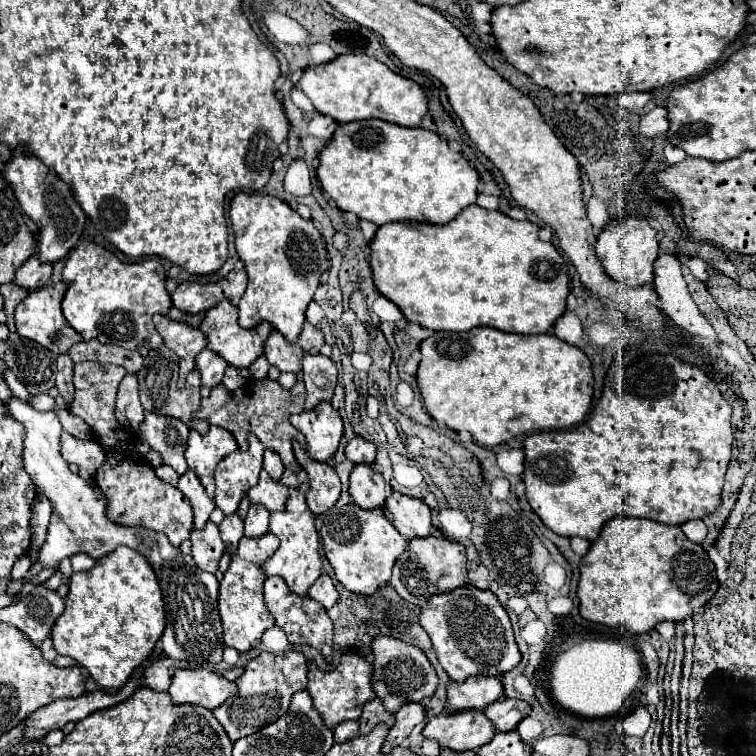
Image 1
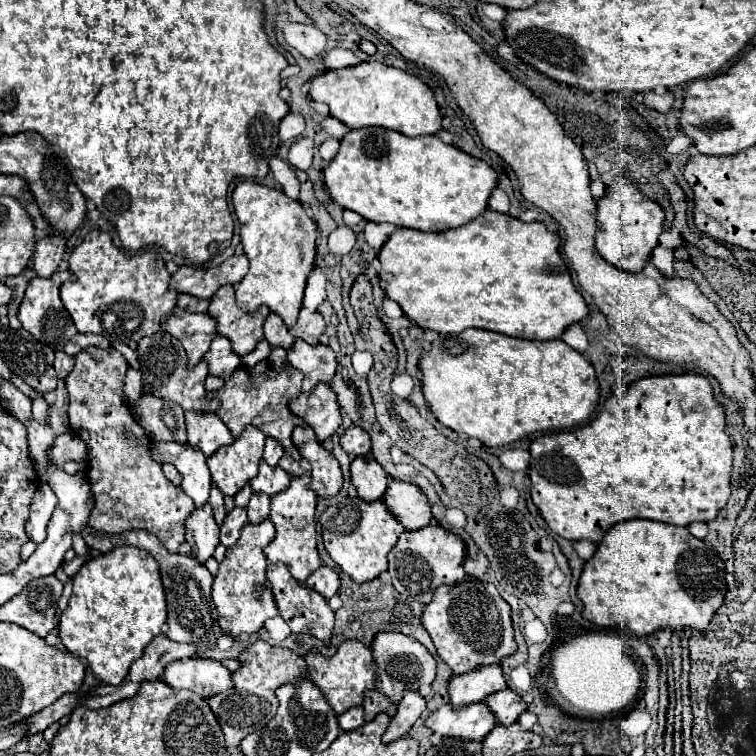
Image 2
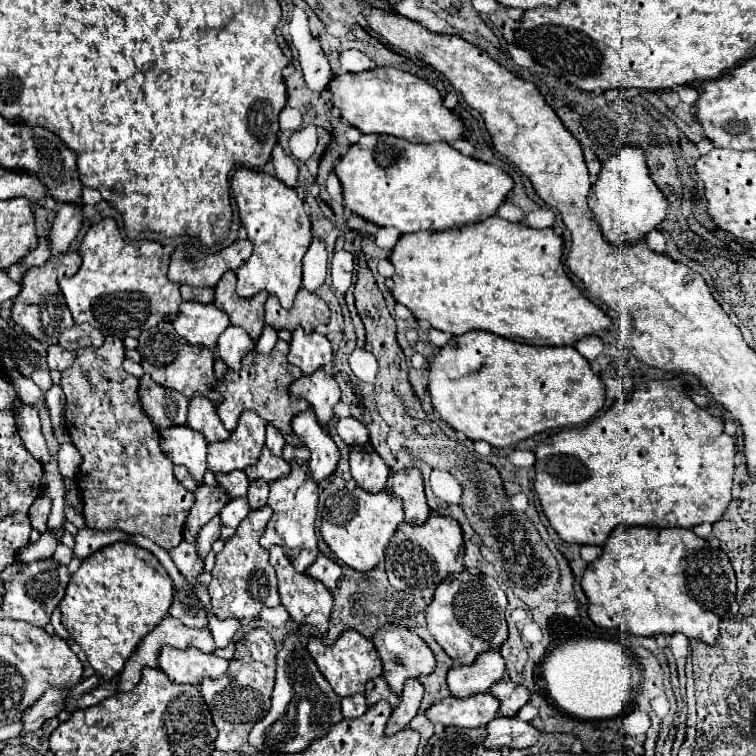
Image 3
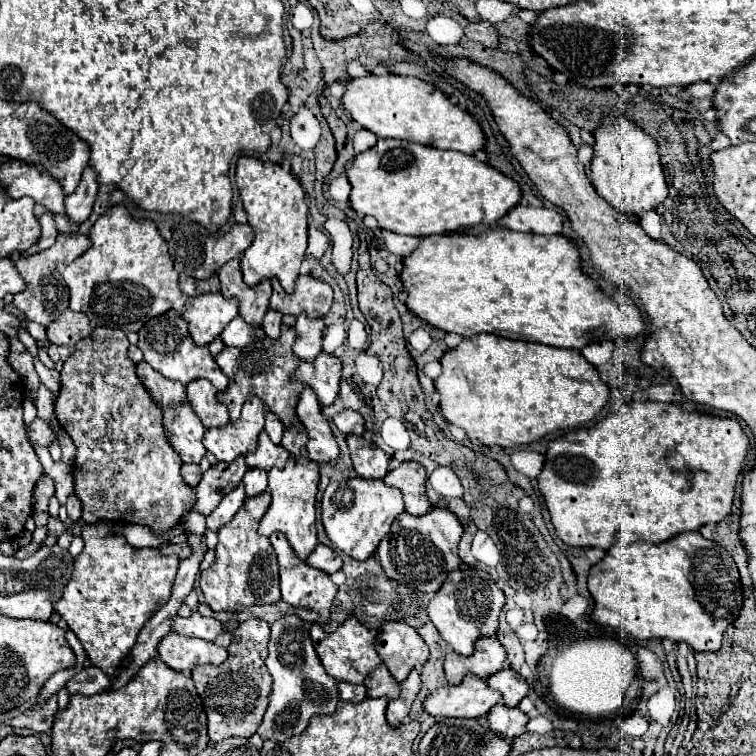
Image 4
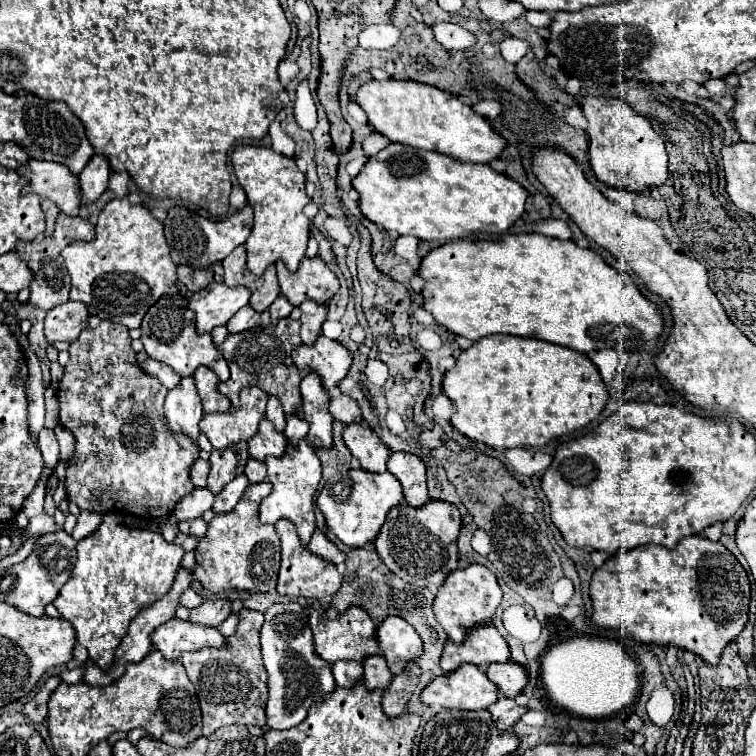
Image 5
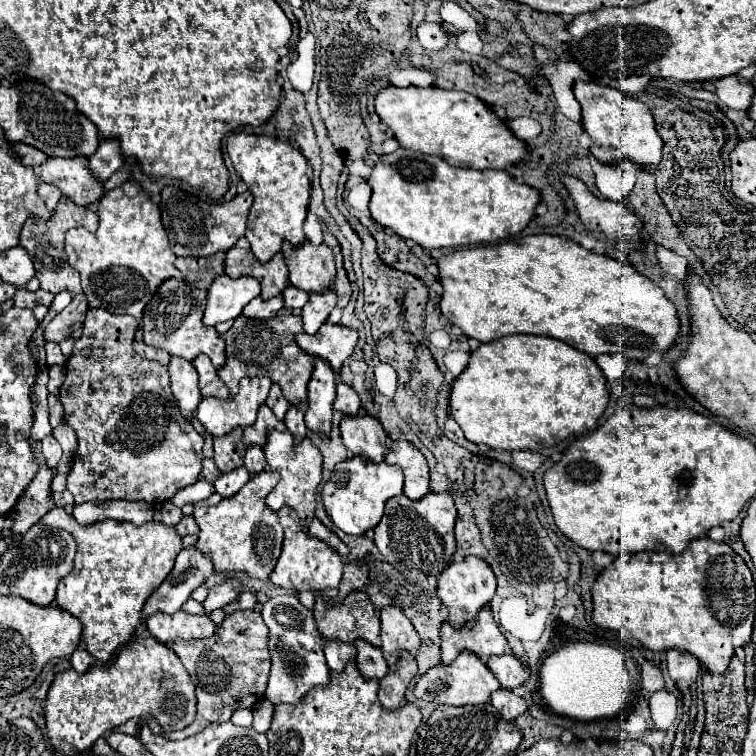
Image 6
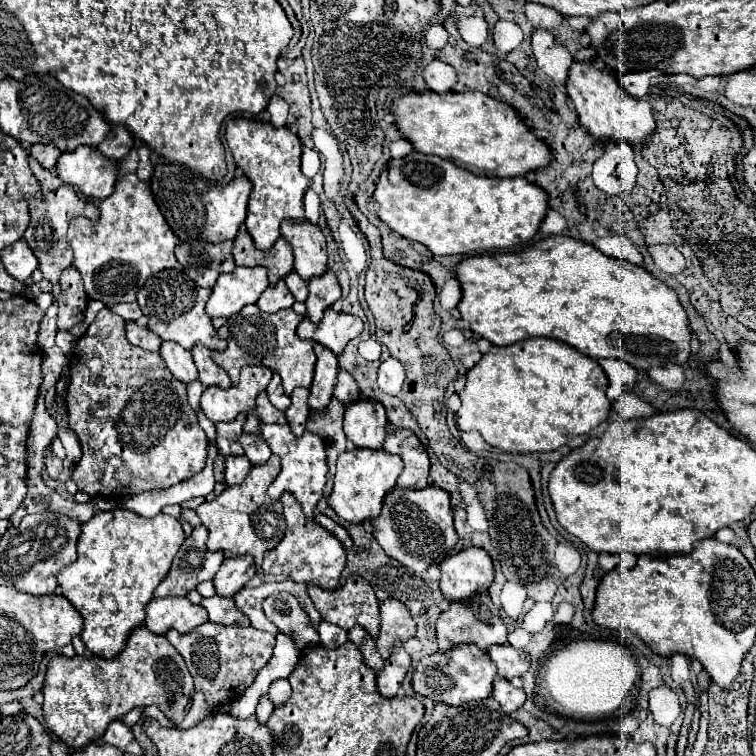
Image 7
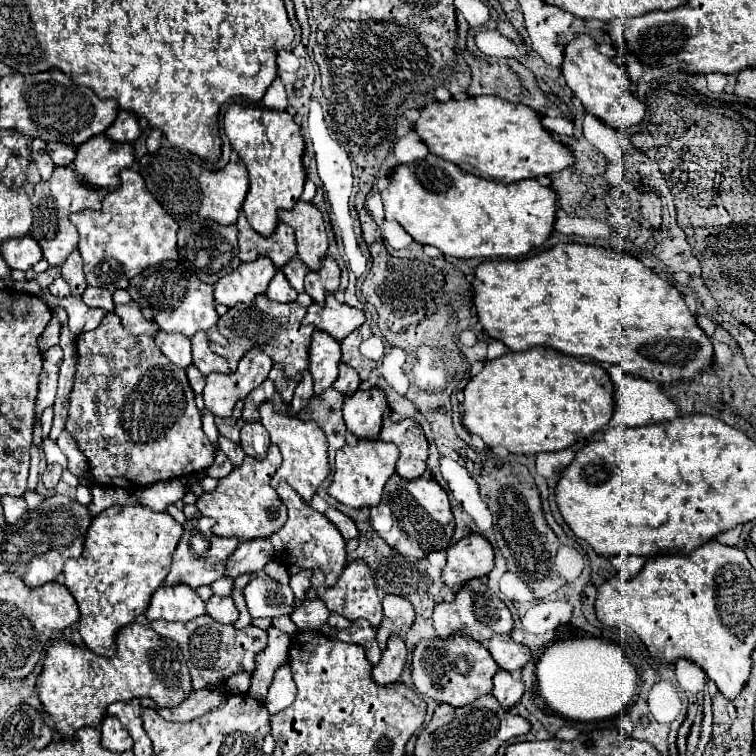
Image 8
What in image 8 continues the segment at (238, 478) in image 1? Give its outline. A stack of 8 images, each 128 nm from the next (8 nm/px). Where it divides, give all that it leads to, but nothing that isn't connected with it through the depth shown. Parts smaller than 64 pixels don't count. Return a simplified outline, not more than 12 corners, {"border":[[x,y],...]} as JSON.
{"border":[[252,348],[236,372],[212,372],[206,408],[228,418],[268,378],[272,358]]}

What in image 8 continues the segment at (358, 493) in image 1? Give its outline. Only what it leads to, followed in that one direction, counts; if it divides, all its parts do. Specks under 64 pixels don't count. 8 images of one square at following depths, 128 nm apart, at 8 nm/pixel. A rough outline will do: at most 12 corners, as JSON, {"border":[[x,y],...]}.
{"border":[[356,390],[344,400],[346,428],[356,438],[378,438],[386,396]]}

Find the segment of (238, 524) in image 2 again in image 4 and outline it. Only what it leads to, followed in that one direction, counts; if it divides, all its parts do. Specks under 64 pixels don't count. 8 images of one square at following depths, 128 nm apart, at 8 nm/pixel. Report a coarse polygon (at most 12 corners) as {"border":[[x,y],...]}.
{"border":[[238,484],[208,516],[208,528],[218,530],[232,520],[246,498]]}

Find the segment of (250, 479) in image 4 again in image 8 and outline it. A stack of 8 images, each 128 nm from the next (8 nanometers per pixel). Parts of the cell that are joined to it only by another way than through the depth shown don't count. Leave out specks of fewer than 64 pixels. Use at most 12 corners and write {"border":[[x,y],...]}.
{"border":[[246,422],[240,446],[248,456],[264,458],[270,446],[260,422]]}

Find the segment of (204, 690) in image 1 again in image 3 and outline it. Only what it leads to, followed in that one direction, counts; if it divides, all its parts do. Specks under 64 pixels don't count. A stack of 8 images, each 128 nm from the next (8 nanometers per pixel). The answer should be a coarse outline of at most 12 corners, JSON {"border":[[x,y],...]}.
{"border":[[164,646],[158,660],[178,684],[220,678],[228,660]]}

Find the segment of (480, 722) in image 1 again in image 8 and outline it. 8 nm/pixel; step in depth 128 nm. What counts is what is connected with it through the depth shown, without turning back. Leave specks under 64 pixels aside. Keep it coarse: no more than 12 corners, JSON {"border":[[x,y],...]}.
{"border":[[464,632],[420,640],[420,694],[466,706],[492,692],[498,664]]}

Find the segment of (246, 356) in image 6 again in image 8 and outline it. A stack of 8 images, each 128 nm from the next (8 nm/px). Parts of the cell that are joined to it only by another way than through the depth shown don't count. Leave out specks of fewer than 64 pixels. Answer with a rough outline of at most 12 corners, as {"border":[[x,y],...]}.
{"border":[[266,294],[218,320],[230,344],[212,342],[236,370],[252,346],[300,380],[314,328],[306,308]]}

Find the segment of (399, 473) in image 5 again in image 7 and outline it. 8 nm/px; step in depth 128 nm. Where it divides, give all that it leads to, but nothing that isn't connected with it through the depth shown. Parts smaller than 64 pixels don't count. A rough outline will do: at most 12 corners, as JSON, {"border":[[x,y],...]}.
{"border":[[392,428],[384,450],[404,462],[398,486],[428,484],[428,452],[408,428]]}

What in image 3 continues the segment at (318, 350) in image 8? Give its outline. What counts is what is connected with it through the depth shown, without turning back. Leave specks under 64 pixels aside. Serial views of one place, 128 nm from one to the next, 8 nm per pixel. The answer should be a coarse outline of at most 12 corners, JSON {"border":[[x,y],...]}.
{"border":[[312,408],[292,418],[294,434],[310,448],[316,482],[340,460],[338,446]]}

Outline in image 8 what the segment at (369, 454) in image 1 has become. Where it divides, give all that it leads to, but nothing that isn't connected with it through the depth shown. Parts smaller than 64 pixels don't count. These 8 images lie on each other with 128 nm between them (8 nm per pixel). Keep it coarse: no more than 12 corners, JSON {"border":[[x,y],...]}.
{"border":[[342,362],[332,386],[344,396],[352,396],[360,386],[360,376]]}

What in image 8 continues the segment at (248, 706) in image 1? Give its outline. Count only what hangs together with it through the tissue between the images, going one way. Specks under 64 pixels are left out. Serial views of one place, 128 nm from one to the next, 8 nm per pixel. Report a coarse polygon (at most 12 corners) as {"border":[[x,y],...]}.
{"border":[[156,620],[178,642],[196,690],[240,670],[254,672],[266,630]]}

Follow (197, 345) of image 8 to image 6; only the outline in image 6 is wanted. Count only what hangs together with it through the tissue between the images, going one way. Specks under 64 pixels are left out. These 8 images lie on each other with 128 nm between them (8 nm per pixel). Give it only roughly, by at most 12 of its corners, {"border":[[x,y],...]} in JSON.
{"border":[[208,356],[192,362],[200,374],[202,396],[228,398]]}

